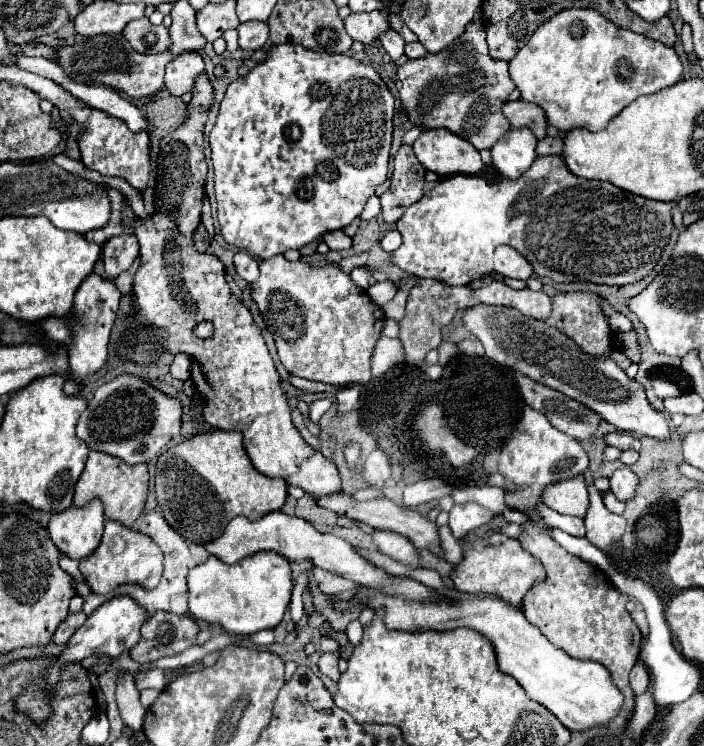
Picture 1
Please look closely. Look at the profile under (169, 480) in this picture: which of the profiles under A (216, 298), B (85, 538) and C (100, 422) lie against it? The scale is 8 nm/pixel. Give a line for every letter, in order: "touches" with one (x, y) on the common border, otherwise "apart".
A: touches (249, 457)
B: apart
C: touches (159, 453)

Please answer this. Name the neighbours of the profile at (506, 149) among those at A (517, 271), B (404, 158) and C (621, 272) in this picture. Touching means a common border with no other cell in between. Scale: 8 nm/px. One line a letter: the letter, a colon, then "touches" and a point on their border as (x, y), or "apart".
A: apart
B: apart
C: touches (521, 173)

